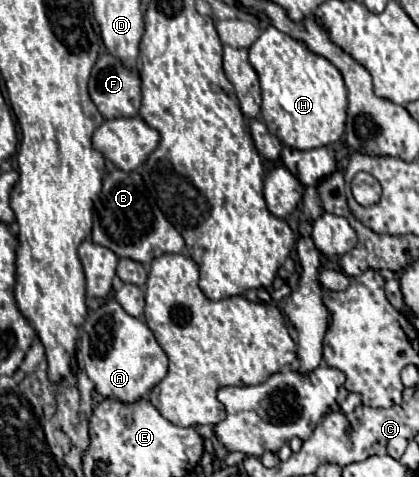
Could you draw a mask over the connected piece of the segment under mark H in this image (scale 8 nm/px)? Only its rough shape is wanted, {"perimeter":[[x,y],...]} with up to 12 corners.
{"perimeter":[[269,25],[249,47],[261,119],[293,149],[337,143],[347,89]]}

